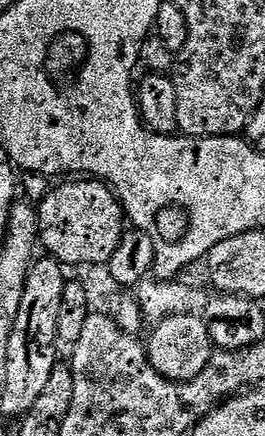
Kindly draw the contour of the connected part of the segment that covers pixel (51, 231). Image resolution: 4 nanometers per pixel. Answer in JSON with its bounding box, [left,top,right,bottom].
[37,179,126,267]

